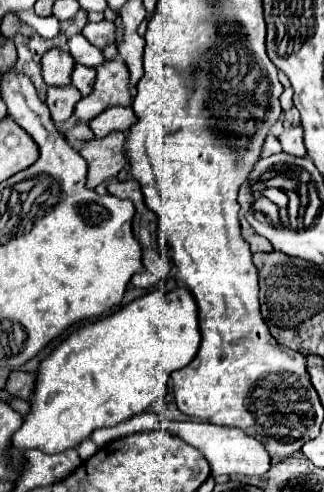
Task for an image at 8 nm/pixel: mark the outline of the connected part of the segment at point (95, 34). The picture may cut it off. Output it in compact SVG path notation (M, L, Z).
M104 19L104 21L98 21L98 23L88 23L80 33L86 37L88 43L102 49L102 47L114 43L114 31L116 31L114 23Z

